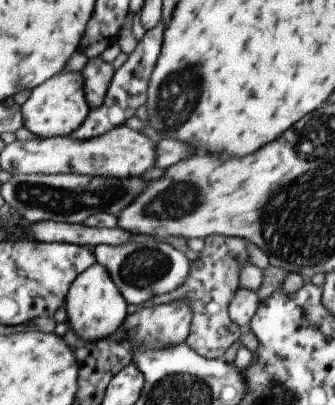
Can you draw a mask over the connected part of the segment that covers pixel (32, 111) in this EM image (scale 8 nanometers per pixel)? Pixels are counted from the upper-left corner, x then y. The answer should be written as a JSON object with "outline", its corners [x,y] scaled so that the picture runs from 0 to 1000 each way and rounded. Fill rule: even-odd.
{"outline":[[[239,178],[149,188],[122,207],[93,220],[87,240],[60,259],[69,314],[113,343],[209,333],[266,277],[245,227]]]}

